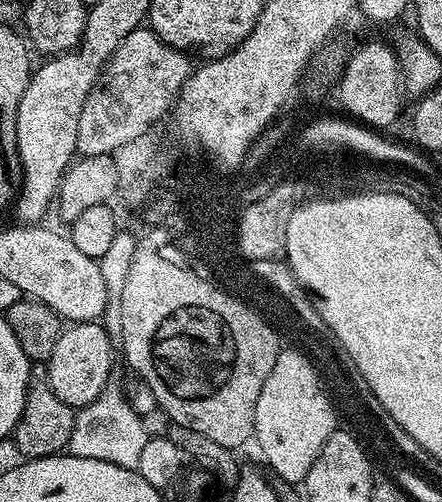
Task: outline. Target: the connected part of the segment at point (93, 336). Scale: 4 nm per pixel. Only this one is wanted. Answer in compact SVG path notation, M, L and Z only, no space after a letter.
M98 321L76 322L64 328L57 345L53 347L53 356L49 356L47 361L47 379L57 400L76 408L97 400L110 383L107 381L111 378L111 365L115 362L111 346L113 339Z

